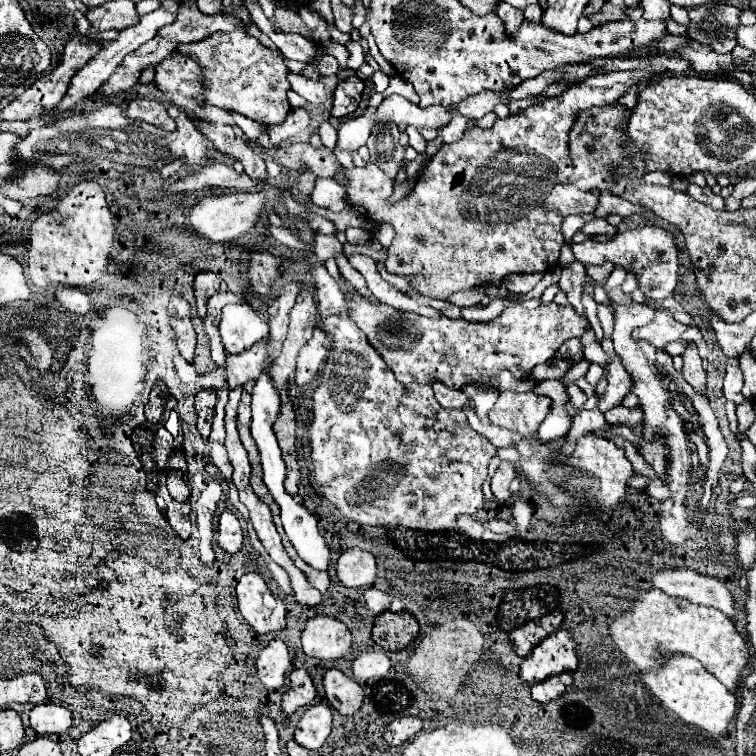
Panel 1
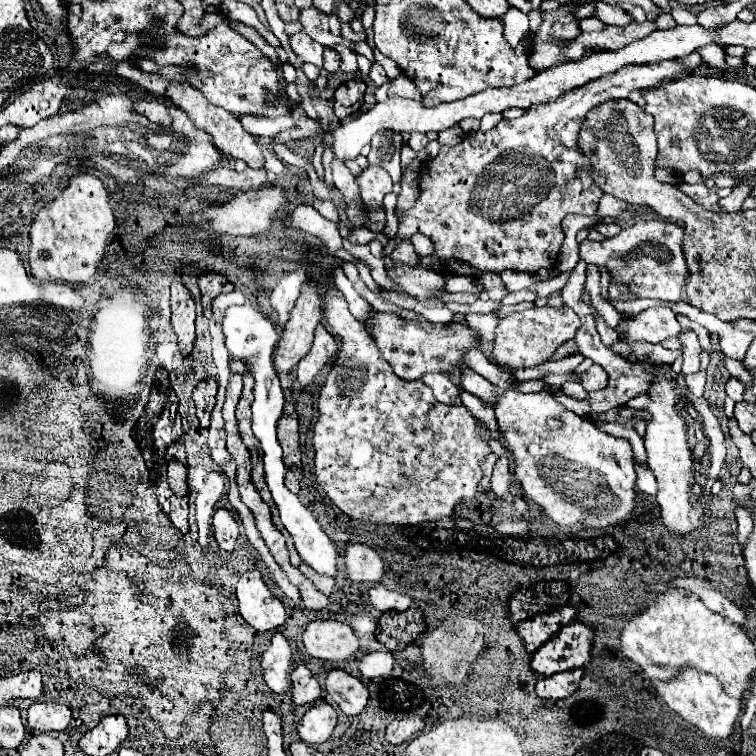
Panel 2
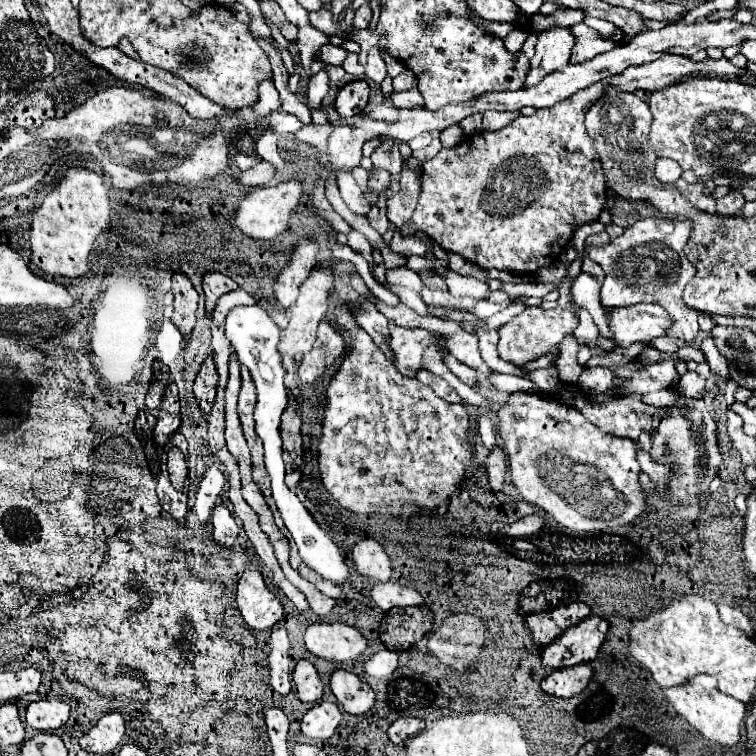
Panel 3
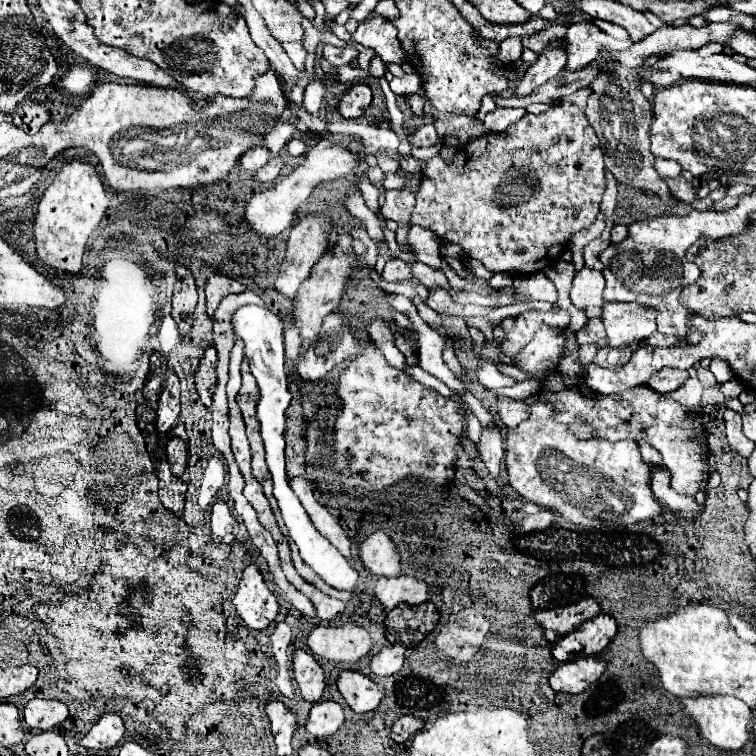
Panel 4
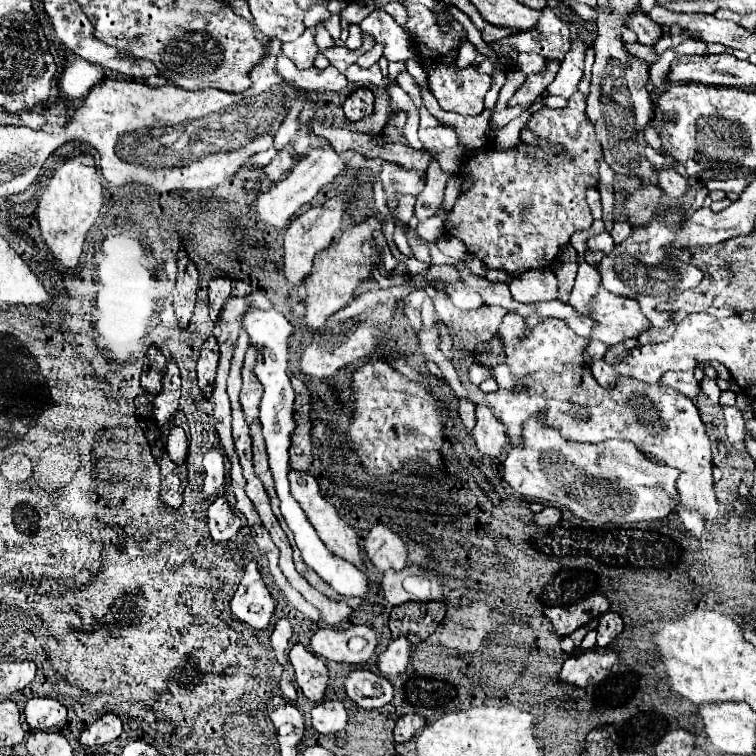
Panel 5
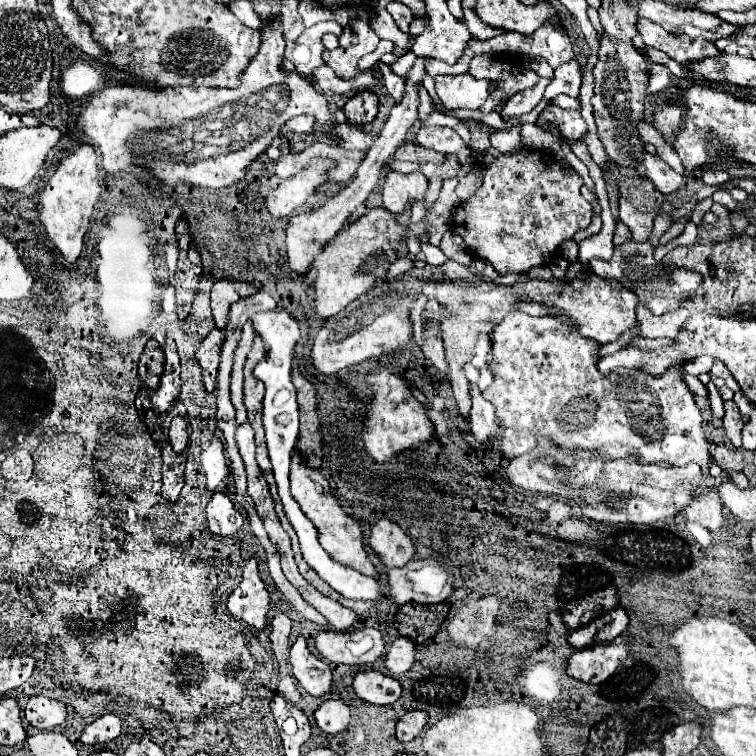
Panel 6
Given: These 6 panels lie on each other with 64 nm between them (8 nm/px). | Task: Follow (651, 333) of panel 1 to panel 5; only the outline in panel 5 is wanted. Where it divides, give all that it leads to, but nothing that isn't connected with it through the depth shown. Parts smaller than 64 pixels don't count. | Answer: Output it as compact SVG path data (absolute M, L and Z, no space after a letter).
M600 288L592 298L592 308L594 312L590 316L598 322L592 330L592 338L608 346L614 346L626 338L638 338L642 332L652 328L636 300L616 296L604 288Z

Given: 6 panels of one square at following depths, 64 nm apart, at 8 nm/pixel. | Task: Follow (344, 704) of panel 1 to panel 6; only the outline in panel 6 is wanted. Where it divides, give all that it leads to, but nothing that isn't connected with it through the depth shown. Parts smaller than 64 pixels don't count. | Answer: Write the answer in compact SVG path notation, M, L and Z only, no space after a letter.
M376 670L358 672L352 680L352 688L362 702L376 706L386 706L396 702L402 692L398 680L394 680L388 674L380 674Z

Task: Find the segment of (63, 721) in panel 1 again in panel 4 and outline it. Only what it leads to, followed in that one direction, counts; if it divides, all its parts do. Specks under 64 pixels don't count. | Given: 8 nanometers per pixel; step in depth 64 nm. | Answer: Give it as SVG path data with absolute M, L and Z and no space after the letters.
M30 700L24 708L24 720L34 730L52 730L68 718L68 706L58 700Z

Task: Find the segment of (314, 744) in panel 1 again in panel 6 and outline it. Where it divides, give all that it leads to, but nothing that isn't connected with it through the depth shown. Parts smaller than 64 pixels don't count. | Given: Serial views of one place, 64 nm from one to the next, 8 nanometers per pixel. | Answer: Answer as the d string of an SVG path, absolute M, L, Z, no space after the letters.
M326 700L314 712L316 726L326 734L344 732L350 720L350 708L342 700Z

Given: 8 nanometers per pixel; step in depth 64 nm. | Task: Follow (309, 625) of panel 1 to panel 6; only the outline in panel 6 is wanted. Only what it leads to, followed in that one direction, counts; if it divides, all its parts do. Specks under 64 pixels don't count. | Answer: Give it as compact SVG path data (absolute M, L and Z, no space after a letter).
M362 626L350 632L320 632L314 638L314 648L322 658L334 664L348 666L368 666L374 660L382 658L386 652L386 642L376 628Z

